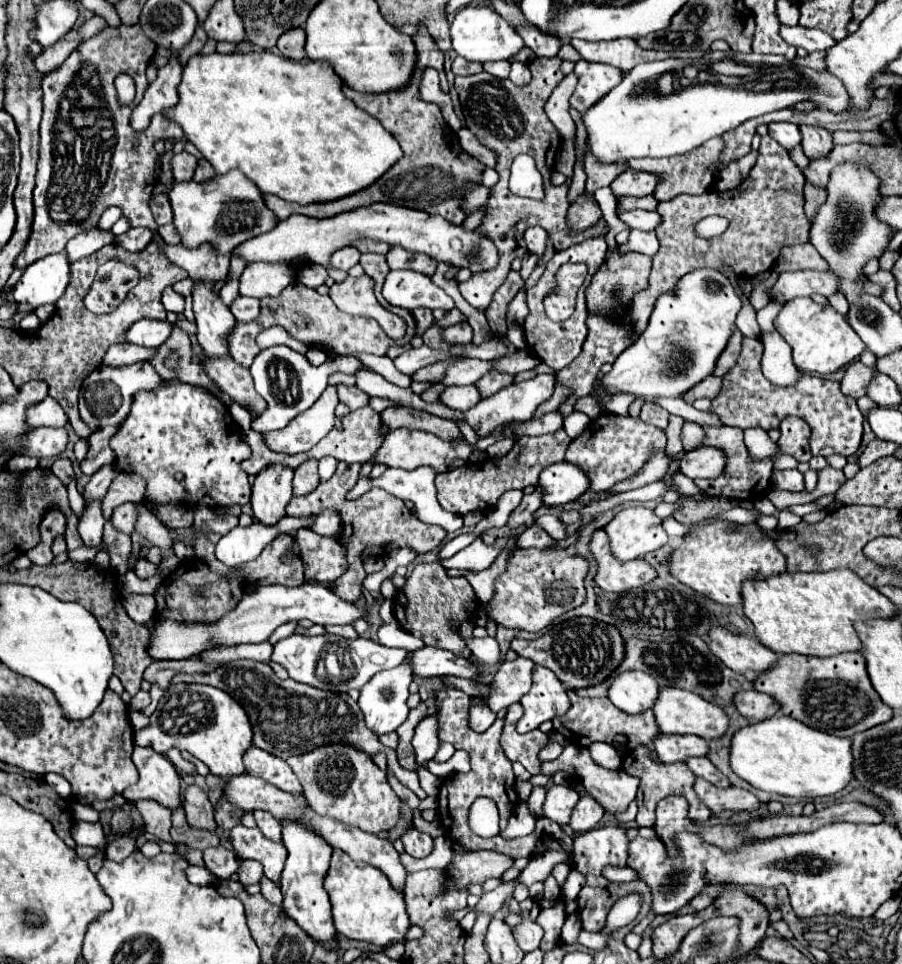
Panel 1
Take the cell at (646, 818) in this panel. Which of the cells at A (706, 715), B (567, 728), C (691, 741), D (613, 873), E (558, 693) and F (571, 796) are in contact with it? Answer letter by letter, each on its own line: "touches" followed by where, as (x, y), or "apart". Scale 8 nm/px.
A: apart
B: touches (646, 748)
C: touches (670, 762)
D: apart
E: apart
F: apart

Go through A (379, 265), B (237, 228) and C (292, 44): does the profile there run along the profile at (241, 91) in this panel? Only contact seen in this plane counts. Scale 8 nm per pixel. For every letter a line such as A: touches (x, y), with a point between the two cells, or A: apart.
A: apart
B: touches (245, 177)
C: touches (291, 58)

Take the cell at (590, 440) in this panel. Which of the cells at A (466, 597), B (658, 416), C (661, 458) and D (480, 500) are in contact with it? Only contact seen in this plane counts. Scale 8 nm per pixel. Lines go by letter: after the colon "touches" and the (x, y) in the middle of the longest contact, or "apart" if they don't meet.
A: apart
B: touches (650, 424)
C: touches (638, 469)
D: touches (566, 449)

